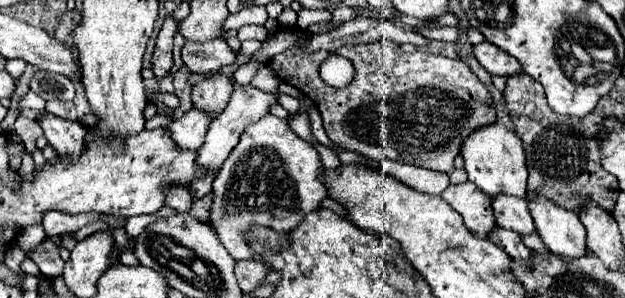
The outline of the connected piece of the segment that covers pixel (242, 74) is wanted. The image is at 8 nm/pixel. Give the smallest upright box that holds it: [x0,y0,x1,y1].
[233,59,260,85]

